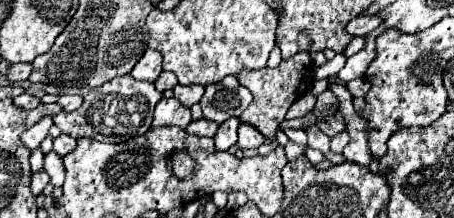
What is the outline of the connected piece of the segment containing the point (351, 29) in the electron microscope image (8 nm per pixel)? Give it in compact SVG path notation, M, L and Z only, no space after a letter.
M356 16L346 24L346 32L350 36L364 36L368 32L372 32L376 26L380 26L380 18L376 16Z

